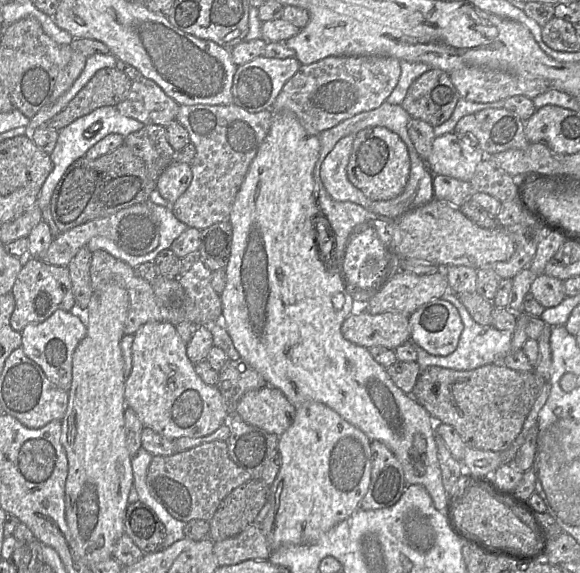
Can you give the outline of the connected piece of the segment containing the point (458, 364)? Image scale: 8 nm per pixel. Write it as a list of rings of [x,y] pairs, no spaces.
[[[449,290],[442,295],[441,299],[450,302],[457,308],[463,323],[463,331],[459,338],[457,348],[447,356],[435,356],[429,354],[417,344],[411,342],[417,352],[416,362],[419,365],[420,370],[422,371],[425,368],[431,366],[439,366],[454,370],[474,370],[487,364],[503,364],[504,357],[511,351],[511,340],[513,332],[500,331],[493,327],[493,325],[483,326],[478,324],[474,321],[457,295]]]

